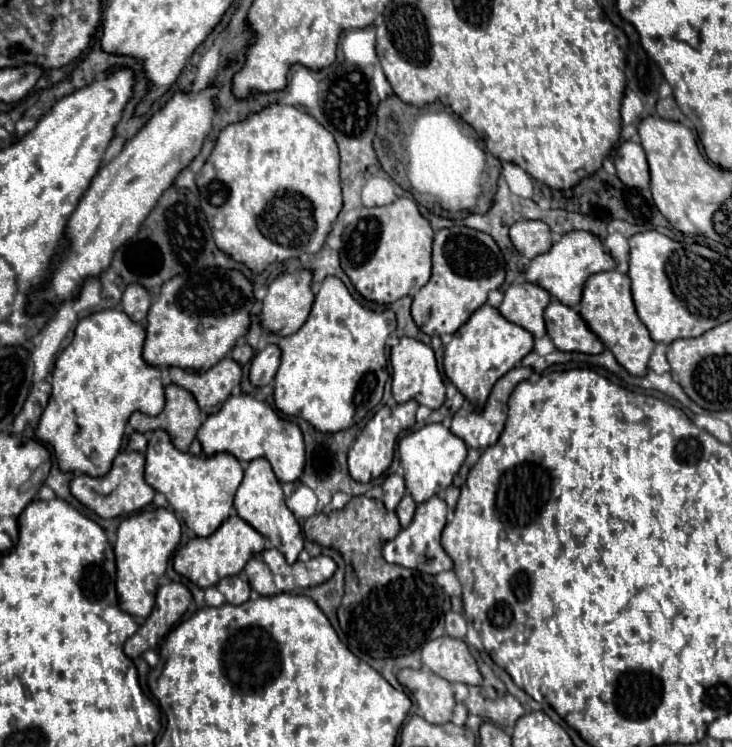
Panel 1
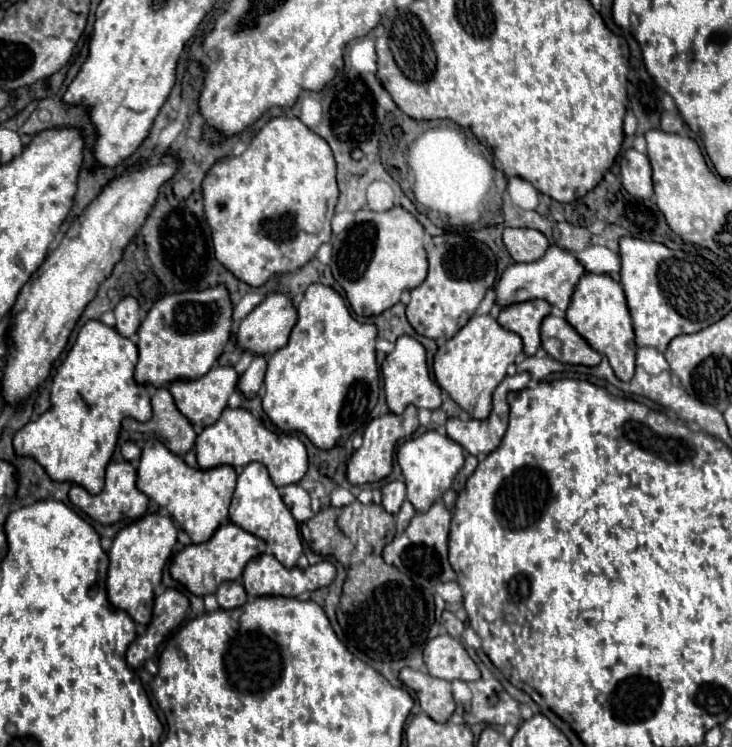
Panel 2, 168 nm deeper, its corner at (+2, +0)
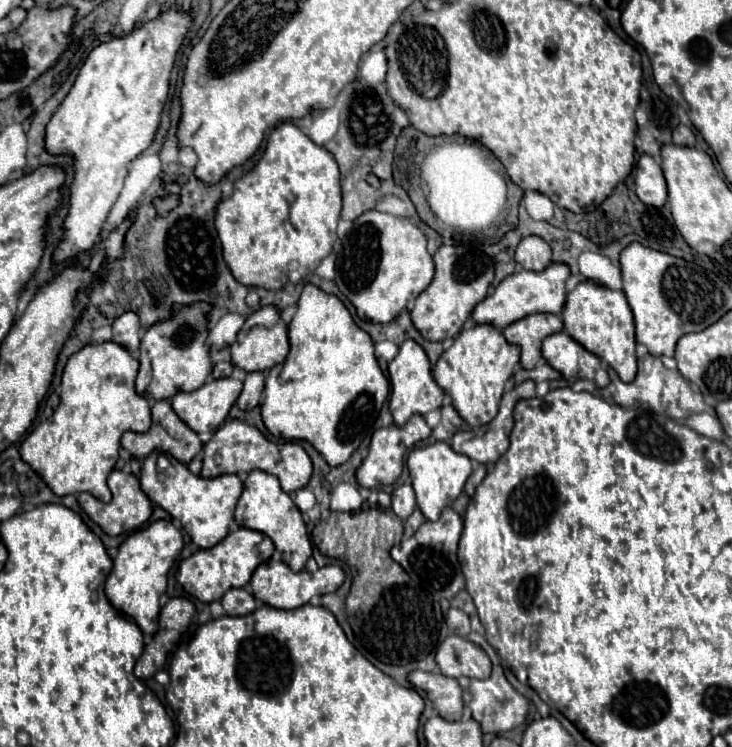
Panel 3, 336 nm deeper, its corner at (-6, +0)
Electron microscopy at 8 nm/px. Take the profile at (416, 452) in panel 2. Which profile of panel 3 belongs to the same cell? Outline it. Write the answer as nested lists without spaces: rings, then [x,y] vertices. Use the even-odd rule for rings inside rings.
[[[436,442],[436,444],[412,450],[408,454],[406,464],[408,464],[408,470],[410,470],[410,478],[412,478],[412,486],[414,486],[414,492],[416,492],[418,508],[432,522],[436,522],[440,518],[440,512],[460,496],[468,476],[472,474],[470,458],[464,456],[464,454],[454,452],[450,448],[450,444],[446,444],[446,442]]]

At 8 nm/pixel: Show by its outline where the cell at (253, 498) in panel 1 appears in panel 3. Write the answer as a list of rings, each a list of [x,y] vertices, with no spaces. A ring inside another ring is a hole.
[[[252,470],[248,474],[244,482],[244,492],[236,506],[236,522],[242,528],[258,530],[270,536],[275,546],[273,559],[286,562],[292,568],[292,572],[300,572],[306,566],[306,560],[312,556],[312,542],[300,510],[290,500],[290,496],[280,488],[278,478],[268,472]]]

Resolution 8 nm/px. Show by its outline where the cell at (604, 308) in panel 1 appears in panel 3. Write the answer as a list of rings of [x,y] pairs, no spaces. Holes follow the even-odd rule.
[[[580,282],[568,296],[562,308],[564,332],[574,338],[588,352],[606,360],[624,382],[636,378],[636,338],[634,338],[634,316],[622,290],[610,290],[592,282]]]

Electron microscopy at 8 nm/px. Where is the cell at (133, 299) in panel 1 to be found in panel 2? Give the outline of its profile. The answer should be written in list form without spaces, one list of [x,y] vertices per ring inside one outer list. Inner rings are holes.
[[[126,296],[118,302],[118,306],[114,308],[116,314],[116,330],[126,336],[132,338],[140,326],[140,304],[134,296]]]

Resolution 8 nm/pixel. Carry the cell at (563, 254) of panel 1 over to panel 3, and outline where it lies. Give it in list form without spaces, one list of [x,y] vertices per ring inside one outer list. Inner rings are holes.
[[[550,264],[542,272],[522,270],[518,274],[512,274],[508,278],[504,278],[490,296],[486,296],[480,304],[476,304],[476,308],[472,310],[472,320],[476,324],[490,324],[498,330],[504,330],[508,324],[512,324],[524,316],[536,314],[536,312],[558,314],[566,302],[564,282],[568,280],[568,276],[570,276],[570,270],[566,264]]]

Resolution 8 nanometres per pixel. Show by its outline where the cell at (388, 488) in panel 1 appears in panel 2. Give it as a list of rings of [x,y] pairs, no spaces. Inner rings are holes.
[[[394,480],[382,488],[382,506],[390,514],[398,514],[400,504],[406,500],[406,486],[400,480]]]

